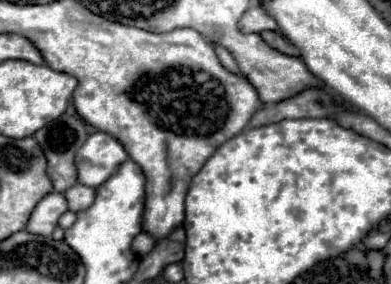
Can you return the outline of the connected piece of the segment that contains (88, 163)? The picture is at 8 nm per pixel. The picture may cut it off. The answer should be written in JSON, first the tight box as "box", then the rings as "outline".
{"box":[76,133,128,187],"outline":[[[92,133],[76,153],[76,179],[82,185],[98,187],[128,155],[124,147],[108,133]]]}

